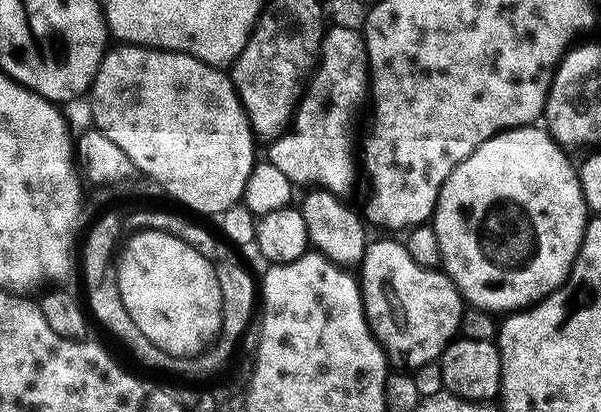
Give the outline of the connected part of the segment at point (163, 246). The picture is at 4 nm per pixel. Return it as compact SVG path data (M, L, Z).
M143 229L132 234L129 246L116 258L117 286L135 324L151 339L151 343L179 358L195 358L204 354L218 338L221 330L221 288L216 279L213 262L188 246L183 239L161 230Z

